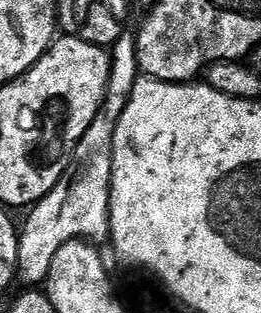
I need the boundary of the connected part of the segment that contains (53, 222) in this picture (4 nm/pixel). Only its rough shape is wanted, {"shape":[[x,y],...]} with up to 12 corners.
{"shape":[[122,31],[107,94],[67,170],[28,209],[17,262],[44,281],[69,240],[103,232],[115,126],[139,79],[137,38]]}

